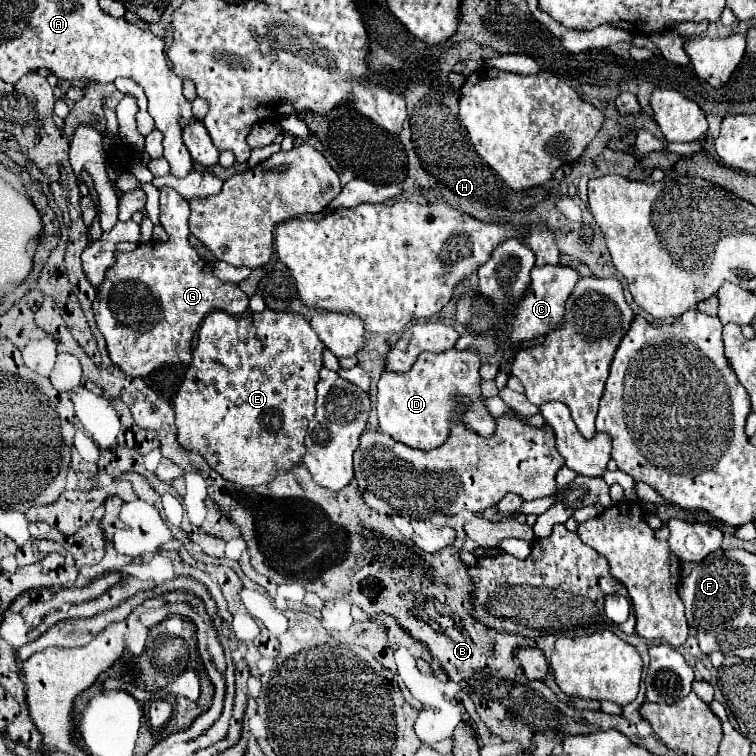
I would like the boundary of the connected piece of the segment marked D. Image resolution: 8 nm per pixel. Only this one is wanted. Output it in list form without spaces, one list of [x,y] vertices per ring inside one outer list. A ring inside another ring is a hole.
[[[449,349],[439,355],[421,353],[409,373],[383,371],[377,393],[379,429],[393,435],[393,439],[417,449],[433,449],[443,445],[449,437],[452,421],[457,420],[483,437],[492,435],[496,423],[485,403],[481,401],[479,367],[481,357],[477,353]],[[462,396],[468,397],[471,404],[464,415],[458,415],[456,398]]]

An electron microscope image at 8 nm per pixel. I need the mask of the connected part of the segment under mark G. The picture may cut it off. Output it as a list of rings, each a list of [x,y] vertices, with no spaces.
[[[161,187],[161,225],[167,231],[167,241],[151,241],[140,244],[134,251],[119,253],[115,263],[105,273],[101,287],[97,289],[97,299],[93,303],[93,313],[97,327],[107,343],[107,353],[111,361],[129,377],[145,377],[153,369],[163,365],[191,363],[191,341],[199,329],[203,317],[211,311],[225,311],[229,315],[241,315],[247,311],[247,295],[233,283],[225,283],[213,275],[213,271],[203,271],[205,261],[199,257],[195,247],[189,243],[189,203],[177,195],[171,187]]]

